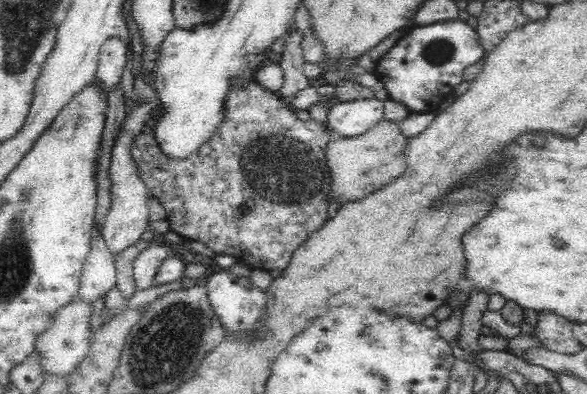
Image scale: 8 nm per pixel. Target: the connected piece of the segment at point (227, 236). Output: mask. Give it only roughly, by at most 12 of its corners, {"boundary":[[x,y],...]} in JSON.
{"boundary":[[256,84],[184,159],[130,150],[176,234],[284,270],[334,136]]}

